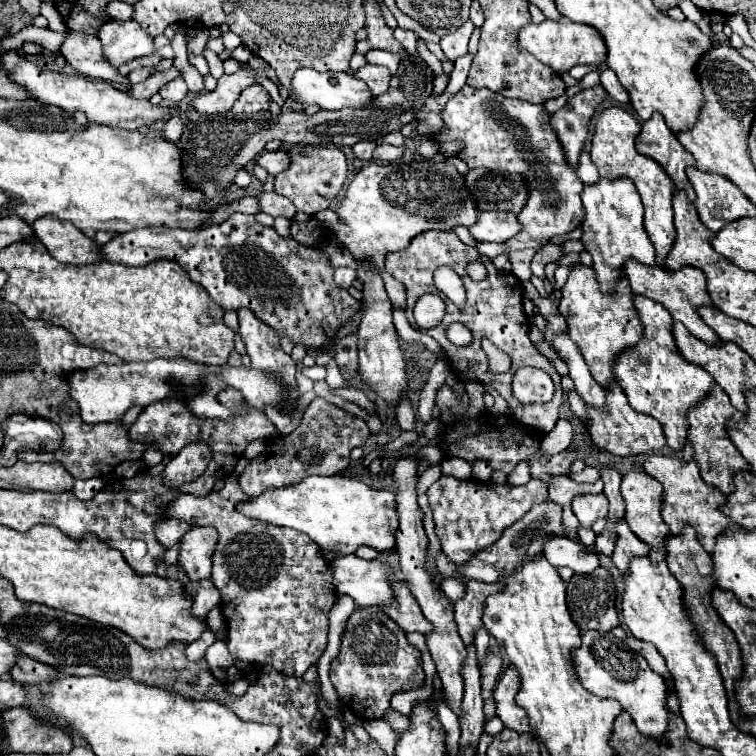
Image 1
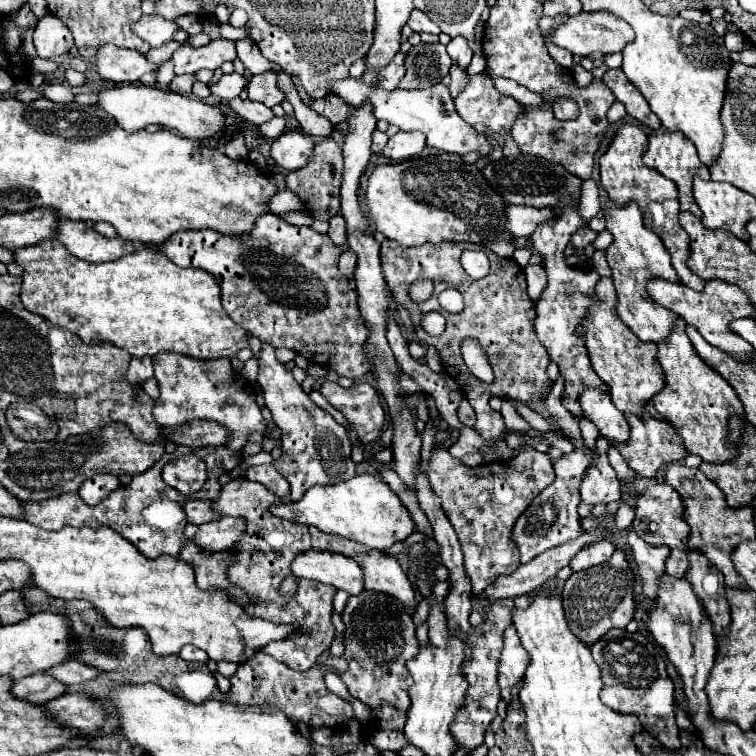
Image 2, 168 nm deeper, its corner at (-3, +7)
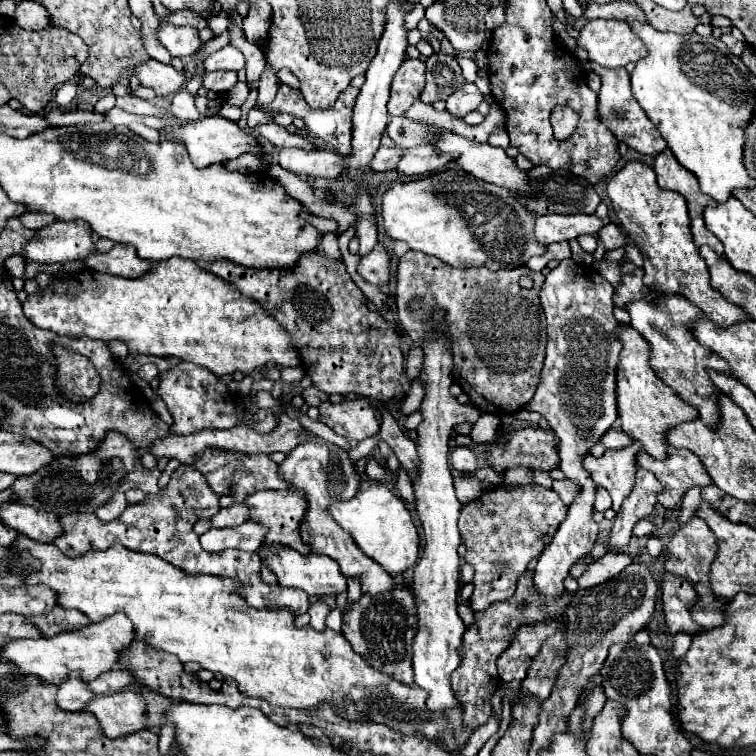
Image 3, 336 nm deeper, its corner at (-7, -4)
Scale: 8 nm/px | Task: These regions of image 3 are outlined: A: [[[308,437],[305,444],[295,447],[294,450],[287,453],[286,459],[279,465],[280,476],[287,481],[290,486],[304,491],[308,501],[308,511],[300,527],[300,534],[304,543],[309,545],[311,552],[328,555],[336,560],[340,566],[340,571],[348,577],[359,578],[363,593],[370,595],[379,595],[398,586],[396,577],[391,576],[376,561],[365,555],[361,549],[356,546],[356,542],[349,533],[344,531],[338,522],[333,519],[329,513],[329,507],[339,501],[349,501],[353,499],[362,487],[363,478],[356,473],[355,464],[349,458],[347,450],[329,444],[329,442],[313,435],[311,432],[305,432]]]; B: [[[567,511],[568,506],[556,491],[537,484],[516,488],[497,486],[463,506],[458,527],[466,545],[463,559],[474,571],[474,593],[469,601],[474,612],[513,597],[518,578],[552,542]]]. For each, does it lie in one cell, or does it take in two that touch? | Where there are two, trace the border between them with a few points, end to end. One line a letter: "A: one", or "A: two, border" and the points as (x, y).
A: one
B: one

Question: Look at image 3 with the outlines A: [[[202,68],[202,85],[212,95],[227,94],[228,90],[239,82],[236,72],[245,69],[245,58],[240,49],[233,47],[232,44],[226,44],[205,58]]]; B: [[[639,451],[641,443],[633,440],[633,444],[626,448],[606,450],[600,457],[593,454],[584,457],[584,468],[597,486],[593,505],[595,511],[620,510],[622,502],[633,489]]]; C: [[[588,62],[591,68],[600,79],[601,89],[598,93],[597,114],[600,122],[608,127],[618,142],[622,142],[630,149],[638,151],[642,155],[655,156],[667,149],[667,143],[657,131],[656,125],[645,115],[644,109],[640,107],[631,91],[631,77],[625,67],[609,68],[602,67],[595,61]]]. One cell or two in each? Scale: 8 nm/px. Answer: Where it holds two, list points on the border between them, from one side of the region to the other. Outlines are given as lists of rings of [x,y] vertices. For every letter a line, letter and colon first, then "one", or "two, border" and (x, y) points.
A: two, border (204, 71), (221, 69), (235, 72)
B: two, border (597, 486), (602, 486), (607, 491), (612, 502), (611, 508)
C: one

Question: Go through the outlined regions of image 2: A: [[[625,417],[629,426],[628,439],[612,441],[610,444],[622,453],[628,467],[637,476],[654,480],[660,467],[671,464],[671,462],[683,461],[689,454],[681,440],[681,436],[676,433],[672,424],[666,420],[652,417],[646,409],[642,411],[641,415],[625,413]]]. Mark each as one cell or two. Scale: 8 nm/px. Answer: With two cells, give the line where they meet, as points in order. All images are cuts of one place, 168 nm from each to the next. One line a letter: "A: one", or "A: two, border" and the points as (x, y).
A: one

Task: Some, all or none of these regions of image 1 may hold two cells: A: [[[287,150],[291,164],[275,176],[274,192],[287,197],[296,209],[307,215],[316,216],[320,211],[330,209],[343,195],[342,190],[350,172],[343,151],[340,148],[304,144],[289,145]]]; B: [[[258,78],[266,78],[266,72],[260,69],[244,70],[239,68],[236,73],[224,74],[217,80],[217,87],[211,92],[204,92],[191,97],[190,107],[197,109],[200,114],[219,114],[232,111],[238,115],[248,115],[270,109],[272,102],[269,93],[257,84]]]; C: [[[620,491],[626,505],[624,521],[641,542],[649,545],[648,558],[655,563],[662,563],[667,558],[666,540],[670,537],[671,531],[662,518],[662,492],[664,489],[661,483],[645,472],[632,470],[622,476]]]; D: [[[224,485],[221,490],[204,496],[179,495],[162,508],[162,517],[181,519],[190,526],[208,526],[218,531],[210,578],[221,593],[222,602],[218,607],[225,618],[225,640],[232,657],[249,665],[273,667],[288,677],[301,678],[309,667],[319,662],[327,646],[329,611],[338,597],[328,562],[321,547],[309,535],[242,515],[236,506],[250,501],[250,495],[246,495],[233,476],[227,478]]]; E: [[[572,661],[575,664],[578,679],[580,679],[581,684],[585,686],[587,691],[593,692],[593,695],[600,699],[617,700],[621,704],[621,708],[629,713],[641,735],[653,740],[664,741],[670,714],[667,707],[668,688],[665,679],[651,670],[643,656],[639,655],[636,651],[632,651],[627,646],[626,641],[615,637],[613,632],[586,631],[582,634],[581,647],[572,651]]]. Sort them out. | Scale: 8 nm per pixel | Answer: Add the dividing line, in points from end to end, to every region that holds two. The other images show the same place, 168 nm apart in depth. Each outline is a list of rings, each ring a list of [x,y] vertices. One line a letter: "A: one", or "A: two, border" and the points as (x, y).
A: one
B: two, border (256, 84), (251, 84), (240, 94), (232, 104), (231, 110)
C: one
D: one
E: one

